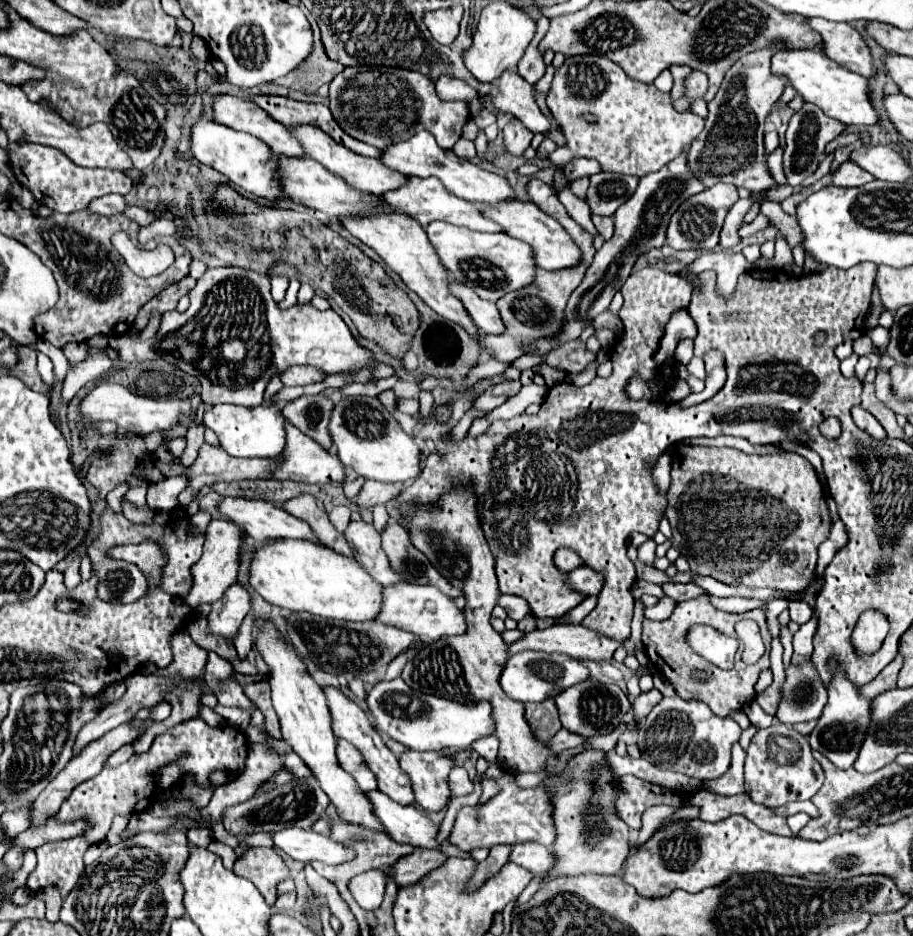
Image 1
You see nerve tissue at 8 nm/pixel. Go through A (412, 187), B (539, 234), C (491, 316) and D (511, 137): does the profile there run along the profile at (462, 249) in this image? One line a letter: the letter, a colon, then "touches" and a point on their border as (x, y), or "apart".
A: touches (464, 226)
B: touches (525, 242)
C: touches (474, 290)
D: apart

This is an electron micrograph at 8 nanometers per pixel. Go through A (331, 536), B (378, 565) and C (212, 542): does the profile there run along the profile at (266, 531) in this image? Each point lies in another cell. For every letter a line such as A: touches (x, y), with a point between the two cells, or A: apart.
A: touches (305, 522)
B: apart
C: touches (234, 522)

